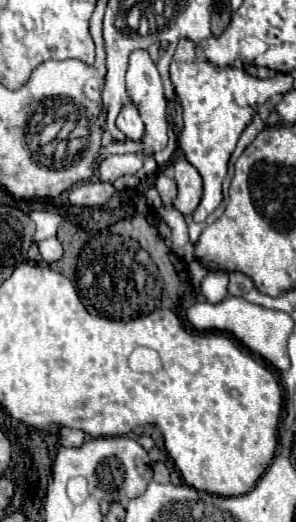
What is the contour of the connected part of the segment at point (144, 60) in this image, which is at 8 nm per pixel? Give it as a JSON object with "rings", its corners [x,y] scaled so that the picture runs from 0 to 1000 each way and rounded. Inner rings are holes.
{"rings":[[[490,94],[449,98],[436,105],[436,132],[429,132],[429,178],[443,186],[443,193],[463,201],[476,228],[490,236],[490,259],[470,270],[429,270],[449,285],[436,285],[443,293],[463,297],[490,297],[510,301],[537,289],[551,289],[564,282],[564,228],[557,228],[557,209],[564,209],[564,193],[551,186],[551,163],[544,163],[544,148],[537,136],[517,121],[517,113],[503,109],[503,102]]]}

